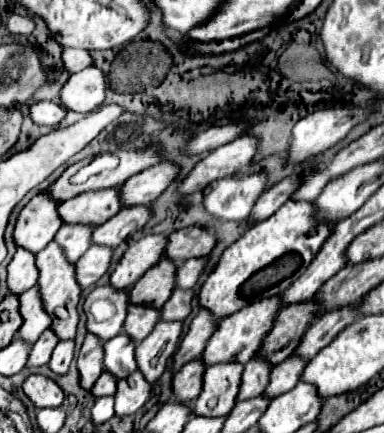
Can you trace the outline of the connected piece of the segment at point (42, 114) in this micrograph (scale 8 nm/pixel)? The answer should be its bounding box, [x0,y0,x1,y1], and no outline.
[30,101,66,127]

